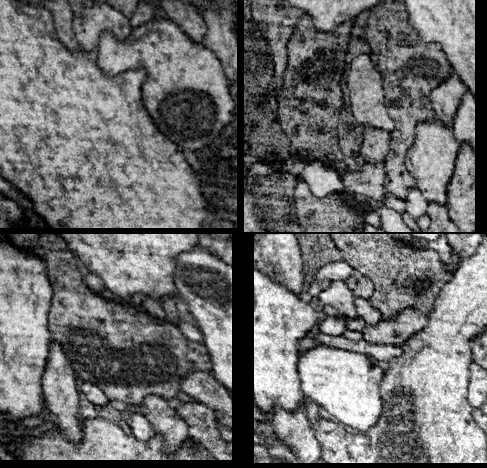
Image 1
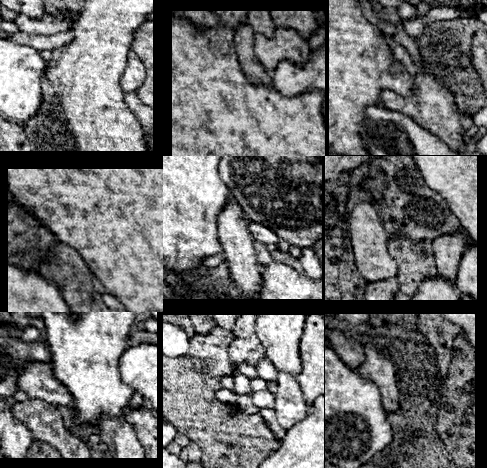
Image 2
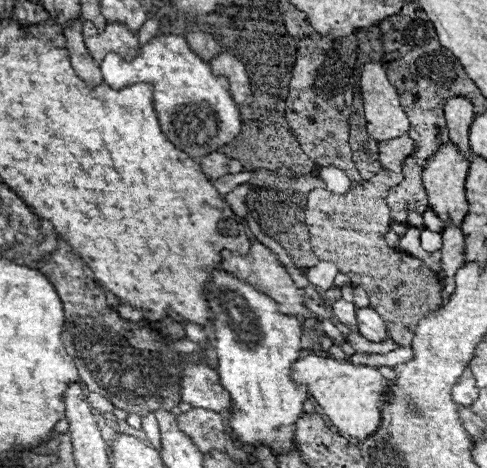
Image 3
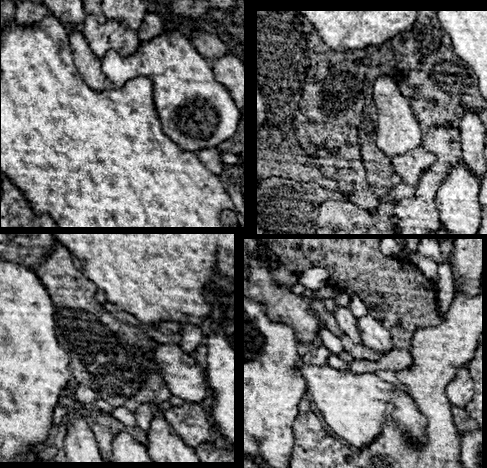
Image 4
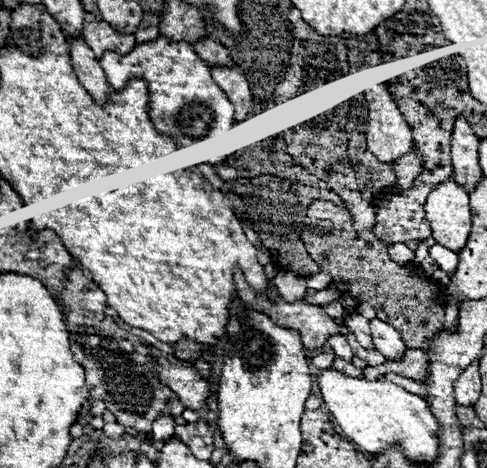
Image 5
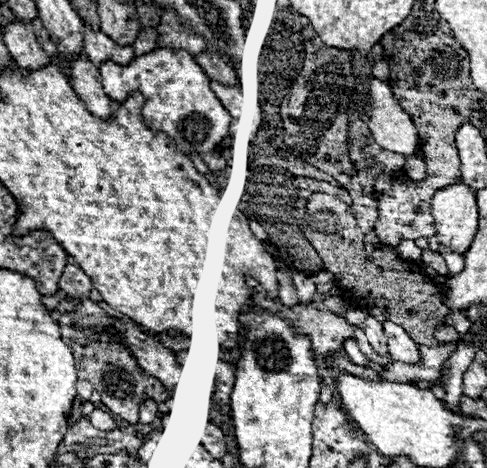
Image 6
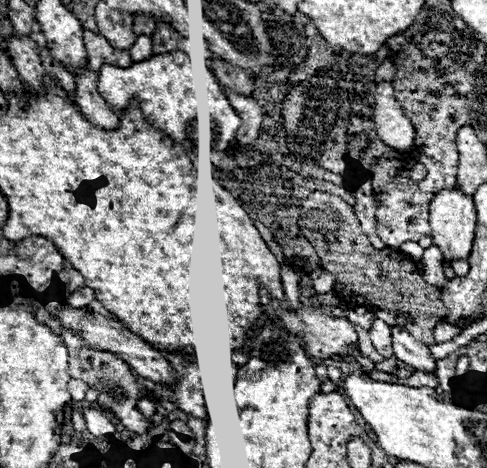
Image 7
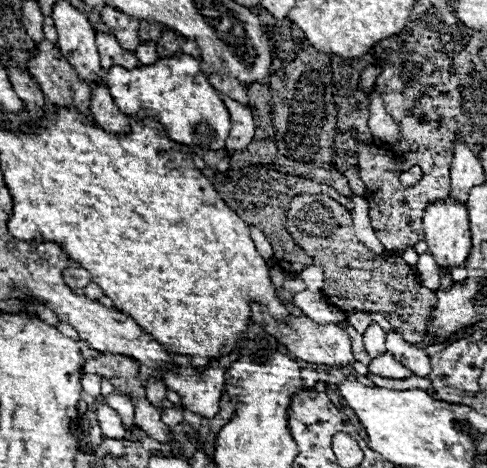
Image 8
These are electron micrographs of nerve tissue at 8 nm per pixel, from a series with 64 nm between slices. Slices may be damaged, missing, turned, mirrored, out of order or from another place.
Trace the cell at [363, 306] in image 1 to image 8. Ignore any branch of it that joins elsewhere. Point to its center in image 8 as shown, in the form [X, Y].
[416, 359]

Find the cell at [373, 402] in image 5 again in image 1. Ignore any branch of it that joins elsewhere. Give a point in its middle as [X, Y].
[347, 384]

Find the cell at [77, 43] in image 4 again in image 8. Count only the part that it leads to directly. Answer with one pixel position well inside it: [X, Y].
[108, 117]

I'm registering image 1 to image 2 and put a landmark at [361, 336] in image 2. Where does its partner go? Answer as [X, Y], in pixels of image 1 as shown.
[205, 16]

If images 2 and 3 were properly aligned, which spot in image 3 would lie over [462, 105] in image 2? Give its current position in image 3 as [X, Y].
[296, 263]

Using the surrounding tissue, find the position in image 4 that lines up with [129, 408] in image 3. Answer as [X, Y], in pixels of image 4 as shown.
[119, 402]

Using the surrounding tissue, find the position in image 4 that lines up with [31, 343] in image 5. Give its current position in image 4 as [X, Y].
[19, 329]

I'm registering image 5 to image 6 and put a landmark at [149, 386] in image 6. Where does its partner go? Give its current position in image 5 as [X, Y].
[165, 398]

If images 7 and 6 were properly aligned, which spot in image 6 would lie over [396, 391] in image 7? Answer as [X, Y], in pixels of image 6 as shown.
[396, 395]

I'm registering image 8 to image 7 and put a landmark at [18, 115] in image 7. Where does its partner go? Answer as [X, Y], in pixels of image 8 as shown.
[28, 114]

